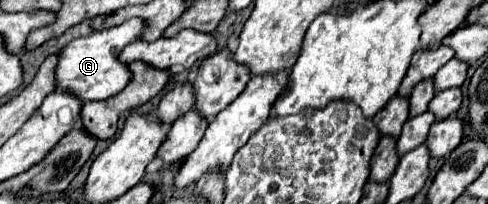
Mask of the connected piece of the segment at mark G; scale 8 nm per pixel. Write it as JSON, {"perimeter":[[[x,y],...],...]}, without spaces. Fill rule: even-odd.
{"perimeter":[[[129,19],[121,25],[101,29],[87,37],[79,37],[79,39],[73,39],[71,43],[67,43],[59,51],[59,59],[57,59],[57,67],[55,67],[57,87],[65,93],[79,97],[81,101],[105,101],[107,97],[113,97],[115,93],[119,93],[123,89],[123,85],[129,83],[131,71],[117,57],[127,43],[137,41],[141,37],[143,29],[145,29],[145,23],[141,19]]]}

